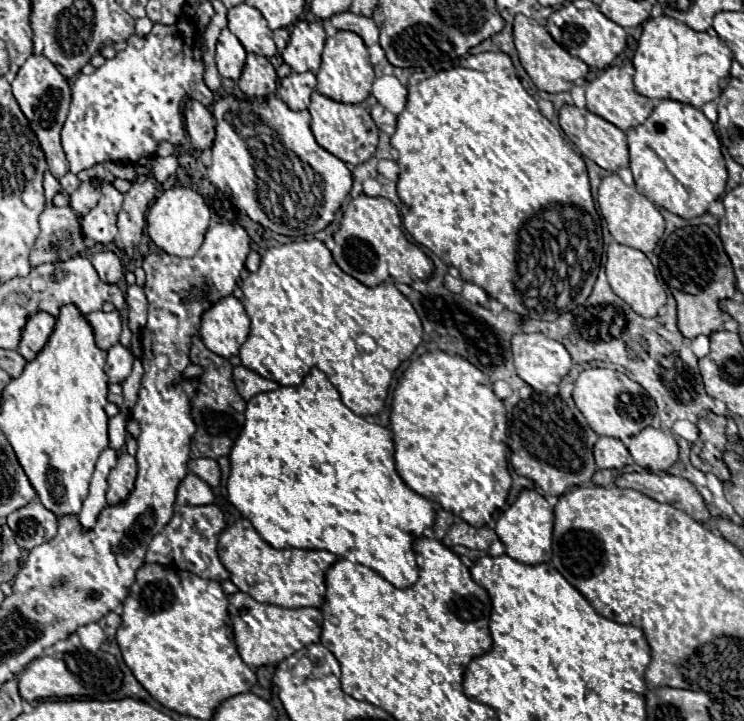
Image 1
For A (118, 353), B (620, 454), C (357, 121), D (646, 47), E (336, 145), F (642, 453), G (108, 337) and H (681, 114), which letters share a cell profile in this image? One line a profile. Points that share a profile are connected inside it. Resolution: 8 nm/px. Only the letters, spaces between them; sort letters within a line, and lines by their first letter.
A
B
C E
D
F
G
H

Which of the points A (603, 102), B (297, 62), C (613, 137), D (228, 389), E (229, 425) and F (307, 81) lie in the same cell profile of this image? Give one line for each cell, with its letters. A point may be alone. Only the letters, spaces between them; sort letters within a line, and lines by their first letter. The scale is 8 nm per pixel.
A
B
C
D E
F

